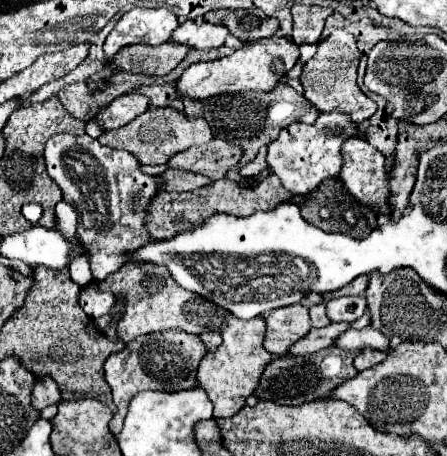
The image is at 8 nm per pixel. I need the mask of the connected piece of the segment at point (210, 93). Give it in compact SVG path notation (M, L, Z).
M275 33L269 39L245 43L241 49L237 49L235 53L227 57L221 57L209 63L191 65L175 83L175 91L181 97L189 97L197 101L205 101L217 95L241 93L241 91L265 91L267 93L275 87L275 83L279 83L283 75L291 71L297 59L299 59L297 45L289 37L281 37L281 33Z

